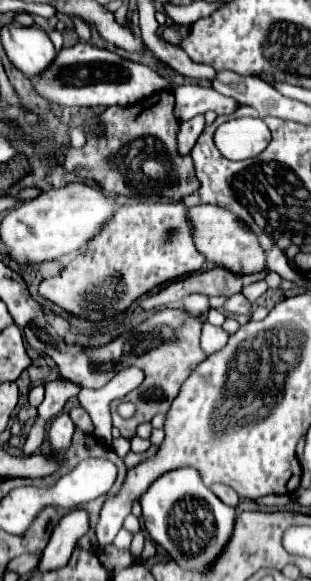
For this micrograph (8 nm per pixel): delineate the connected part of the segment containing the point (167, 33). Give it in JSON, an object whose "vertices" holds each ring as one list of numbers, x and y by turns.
{"vertices":[[169,24,169,26,163,26,161,30,161,40,165,42,171,42,171,44,179,44,181,42,181,32,179,32,181,24]]}

